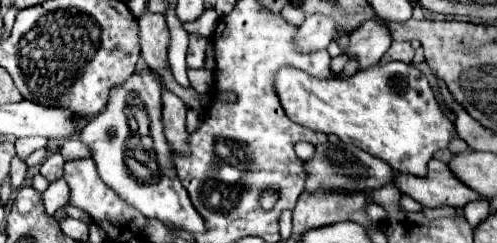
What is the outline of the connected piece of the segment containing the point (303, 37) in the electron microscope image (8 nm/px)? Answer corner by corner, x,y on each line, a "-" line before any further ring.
327,16
305,18
303,24
297,26
297,34
293,38
295,50
299,54
307,54
307,52
317,52
317,50
327,48
335,36
333,30
335,28
333,28
331,20
327,20

